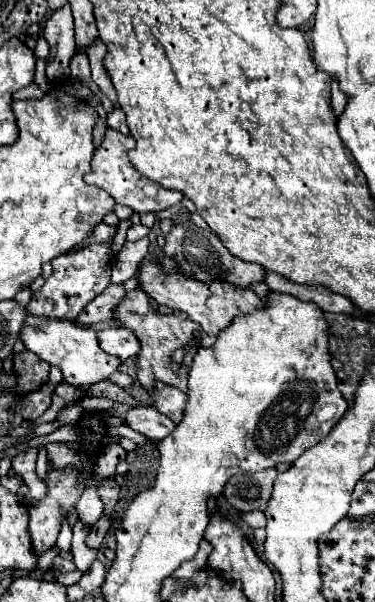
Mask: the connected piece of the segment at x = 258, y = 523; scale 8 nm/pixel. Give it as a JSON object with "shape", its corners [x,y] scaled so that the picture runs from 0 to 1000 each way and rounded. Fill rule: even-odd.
{"shape":[[[656,850],[645,854],[651,867],[667,874],[667,877],[704,877],[704,850]]]}

